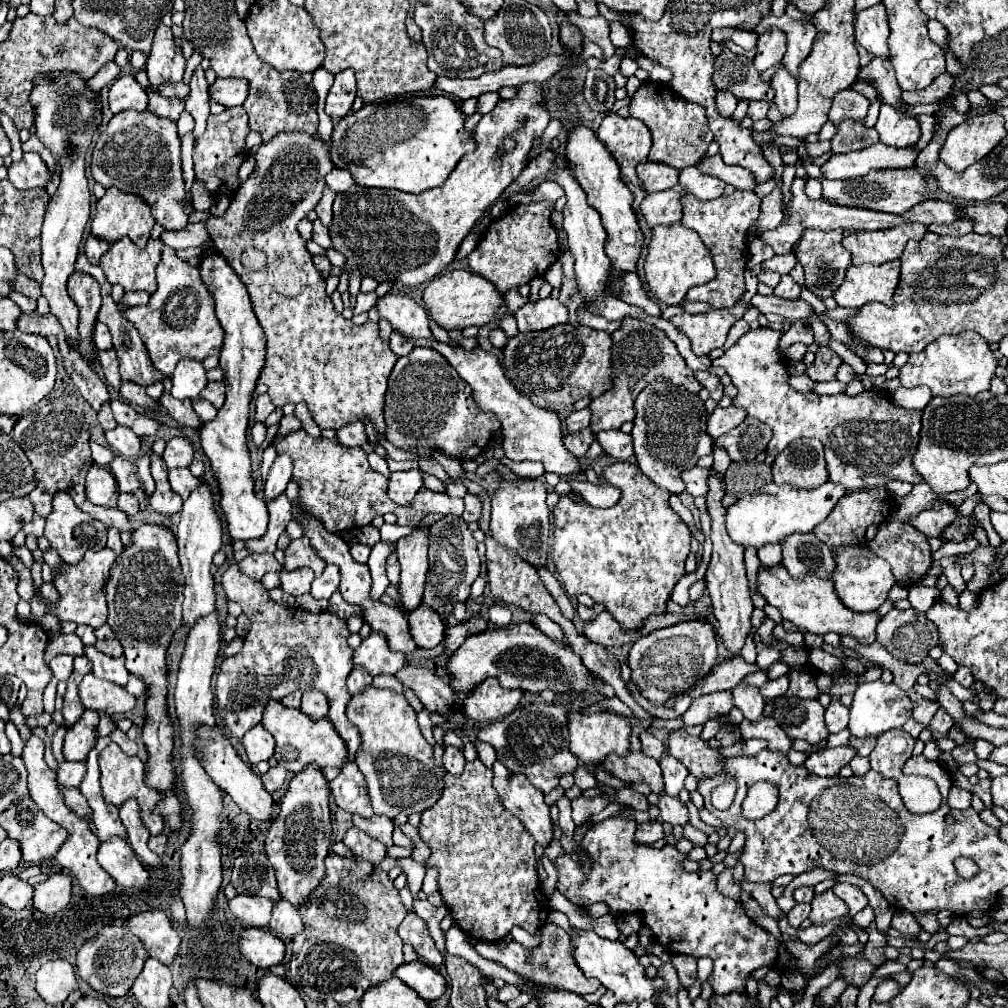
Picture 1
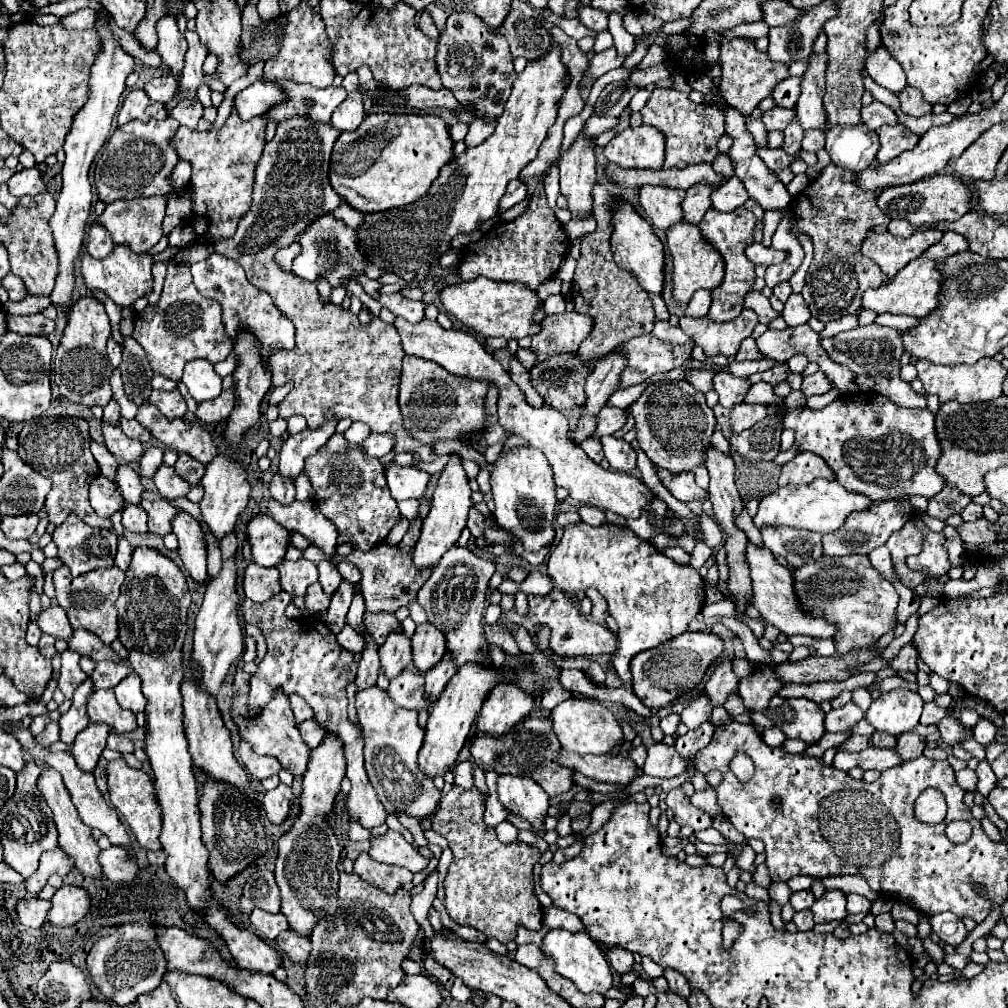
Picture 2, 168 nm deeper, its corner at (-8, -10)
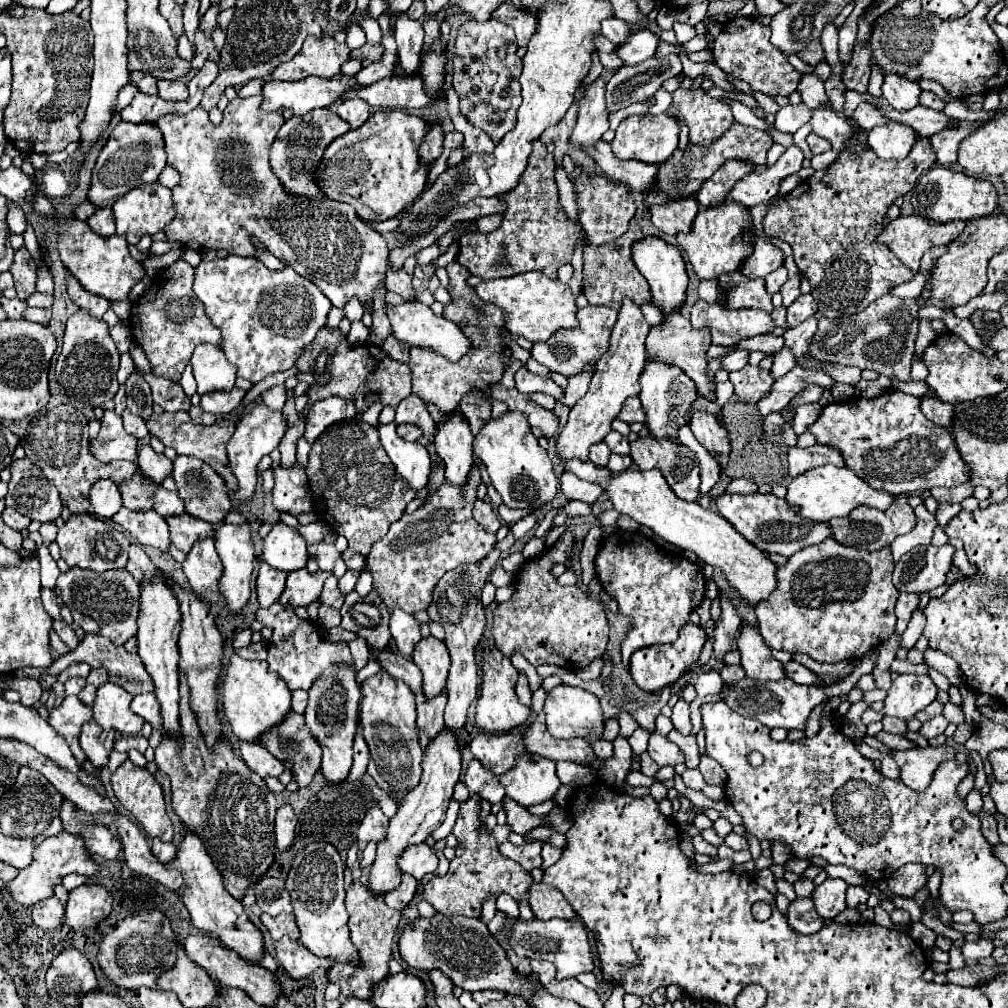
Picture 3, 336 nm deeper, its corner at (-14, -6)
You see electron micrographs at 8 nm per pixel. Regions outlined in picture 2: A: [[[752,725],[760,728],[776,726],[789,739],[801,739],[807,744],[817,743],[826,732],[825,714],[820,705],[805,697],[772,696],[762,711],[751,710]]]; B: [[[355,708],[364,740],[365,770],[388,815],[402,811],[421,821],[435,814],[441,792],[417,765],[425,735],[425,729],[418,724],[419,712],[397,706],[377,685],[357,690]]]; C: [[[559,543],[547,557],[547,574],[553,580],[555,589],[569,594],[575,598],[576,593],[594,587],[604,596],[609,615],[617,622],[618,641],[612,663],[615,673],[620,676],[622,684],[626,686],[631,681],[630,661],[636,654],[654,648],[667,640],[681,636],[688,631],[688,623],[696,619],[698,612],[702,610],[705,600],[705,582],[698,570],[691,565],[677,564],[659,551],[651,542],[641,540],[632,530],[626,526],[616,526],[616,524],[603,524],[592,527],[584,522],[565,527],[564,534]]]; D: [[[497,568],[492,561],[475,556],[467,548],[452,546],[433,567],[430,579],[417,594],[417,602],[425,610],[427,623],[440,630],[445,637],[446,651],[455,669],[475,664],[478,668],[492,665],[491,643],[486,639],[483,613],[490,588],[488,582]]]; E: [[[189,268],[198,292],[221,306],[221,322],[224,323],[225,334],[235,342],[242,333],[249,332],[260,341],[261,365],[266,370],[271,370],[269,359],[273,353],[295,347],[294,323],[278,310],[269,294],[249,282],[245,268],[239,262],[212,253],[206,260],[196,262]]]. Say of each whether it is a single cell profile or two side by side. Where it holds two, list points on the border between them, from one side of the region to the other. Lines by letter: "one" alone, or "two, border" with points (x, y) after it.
A: one
B: one
C: one
D: one
E: one

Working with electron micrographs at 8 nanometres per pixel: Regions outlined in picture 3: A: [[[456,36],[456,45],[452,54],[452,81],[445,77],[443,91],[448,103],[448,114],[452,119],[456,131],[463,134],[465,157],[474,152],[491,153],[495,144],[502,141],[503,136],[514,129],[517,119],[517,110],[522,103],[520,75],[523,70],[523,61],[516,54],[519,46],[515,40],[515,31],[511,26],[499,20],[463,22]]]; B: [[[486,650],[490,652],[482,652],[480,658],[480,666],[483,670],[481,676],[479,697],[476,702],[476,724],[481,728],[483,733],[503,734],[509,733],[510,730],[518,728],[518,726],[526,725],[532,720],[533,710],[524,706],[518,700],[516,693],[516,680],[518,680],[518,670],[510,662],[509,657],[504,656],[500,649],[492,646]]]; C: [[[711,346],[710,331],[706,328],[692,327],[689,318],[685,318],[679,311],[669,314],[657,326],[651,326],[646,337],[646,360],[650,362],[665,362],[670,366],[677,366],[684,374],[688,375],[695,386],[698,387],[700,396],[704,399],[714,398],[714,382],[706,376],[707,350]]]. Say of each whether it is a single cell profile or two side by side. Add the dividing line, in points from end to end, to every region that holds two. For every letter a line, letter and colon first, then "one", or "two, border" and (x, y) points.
A: two, border (451, 83), (458, 96), (458, 109), (472, 124), (480, 128), (495, 143)
B: one
C: one

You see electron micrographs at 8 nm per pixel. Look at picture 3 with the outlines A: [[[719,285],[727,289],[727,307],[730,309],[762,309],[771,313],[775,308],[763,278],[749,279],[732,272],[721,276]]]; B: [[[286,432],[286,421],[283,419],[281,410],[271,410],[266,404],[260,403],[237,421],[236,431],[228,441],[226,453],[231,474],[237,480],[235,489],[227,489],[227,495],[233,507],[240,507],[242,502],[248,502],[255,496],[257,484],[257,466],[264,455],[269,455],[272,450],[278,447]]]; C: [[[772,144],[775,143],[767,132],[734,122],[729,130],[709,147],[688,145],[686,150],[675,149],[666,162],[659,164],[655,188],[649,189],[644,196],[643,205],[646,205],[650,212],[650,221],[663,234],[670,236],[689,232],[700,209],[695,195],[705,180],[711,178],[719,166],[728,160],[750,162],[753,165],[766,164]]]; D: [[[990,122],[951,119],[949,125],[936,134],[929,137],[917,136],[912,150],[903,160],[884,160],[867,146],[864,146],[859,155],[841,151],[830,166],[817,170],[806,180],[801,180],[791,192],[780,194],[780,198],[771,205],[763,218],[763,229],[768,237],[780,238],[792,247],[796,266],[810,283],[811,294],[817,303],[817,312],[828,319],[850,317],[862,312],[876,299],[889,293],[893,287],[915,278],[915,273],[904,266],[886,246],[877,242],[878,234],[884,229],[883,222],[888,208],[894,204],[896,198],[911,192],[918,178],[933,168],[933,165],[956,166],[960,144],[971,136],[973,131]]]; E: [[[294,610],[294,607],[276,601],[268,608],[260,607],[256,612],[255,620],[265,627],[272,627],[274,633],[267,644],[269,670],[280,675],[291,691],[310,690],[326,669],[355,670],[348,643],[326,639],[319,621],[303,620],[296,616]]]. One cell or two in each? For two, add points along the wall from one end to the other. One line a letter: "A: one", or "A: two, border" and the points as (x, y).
A: one
B: one
C: two, border (694, 196), (683, 196), (660, 204), (652, 204), (647, 209)
D: two, border (929, 137), (929, 146), (932, 150), (935, 164)
E: one

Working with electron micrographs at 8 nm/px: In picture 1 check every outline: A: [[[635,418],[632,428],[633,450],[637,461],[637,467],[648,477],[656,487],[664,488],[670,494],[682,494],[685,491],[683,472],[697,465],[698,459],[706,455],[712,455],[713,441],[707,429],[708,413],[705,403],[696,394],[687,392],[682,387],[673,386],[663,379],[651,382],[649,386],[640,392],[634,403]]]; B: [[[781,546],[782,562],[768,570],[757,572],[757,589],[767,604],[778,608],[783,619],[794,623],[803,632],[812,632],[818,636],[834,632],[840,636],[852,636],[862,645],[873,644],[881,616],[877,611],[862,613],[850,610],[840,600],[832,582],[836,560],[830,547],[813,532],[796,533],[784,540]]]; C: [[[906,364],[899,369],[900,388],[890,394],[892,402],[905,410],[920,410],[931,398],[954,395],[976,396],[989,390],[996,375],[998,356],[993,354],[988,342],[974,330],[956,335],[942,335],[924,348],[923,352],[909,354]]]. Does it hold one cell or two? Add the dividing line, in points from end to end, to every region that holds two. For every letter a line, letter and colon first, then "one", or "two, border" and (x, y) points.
A: one
B: two, border (781, 562), (793, 579), (802, 580), (809, 574), (831, 579)
C: two, border (902, 386), (913, 387), (924, 384), (933, 396)

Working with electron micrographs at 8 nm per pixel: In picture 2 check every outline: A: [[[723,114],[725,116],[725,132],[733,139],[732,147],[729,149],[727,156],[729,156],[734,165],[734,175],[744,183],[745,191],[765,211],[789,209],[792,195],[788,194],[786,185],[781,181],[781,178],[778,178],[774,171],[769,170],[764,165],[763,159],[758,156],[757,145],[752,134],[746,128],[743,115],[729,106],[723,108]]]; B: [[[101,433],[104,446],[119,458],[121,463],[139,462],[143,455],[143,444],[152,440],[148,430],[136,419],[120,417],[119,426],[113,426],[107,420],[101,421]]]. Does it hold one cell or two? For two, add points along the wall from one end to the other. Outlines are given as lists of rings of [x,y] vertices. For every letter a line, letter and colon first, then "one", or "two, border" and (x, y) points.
A: one
B: two, border (119, 426), (124, 433), (138, 438), (142, 442)

